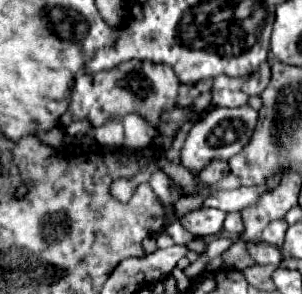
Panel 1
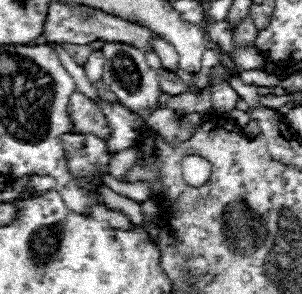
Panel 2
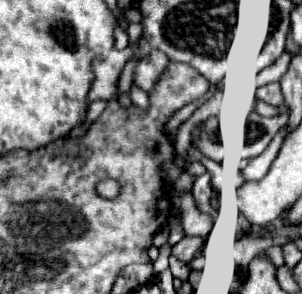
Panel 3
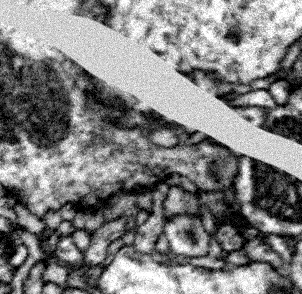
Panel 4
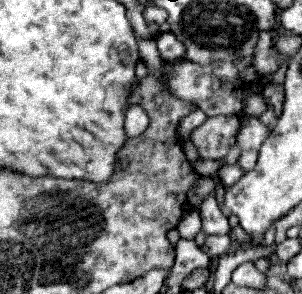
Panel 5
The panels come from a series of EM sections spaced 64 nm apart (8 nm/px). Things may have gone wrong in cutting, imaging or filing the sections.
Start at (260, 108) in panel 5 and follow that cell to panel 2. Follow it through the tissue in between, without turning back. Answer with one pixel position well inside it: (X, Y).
(81, 53)

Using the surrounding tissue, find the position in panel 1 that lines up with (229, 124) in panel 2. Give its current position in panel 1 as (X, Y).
(162, 227)

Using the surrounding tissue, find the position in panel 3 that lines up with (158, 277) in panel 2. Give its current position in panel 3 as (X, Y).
(13, 134)

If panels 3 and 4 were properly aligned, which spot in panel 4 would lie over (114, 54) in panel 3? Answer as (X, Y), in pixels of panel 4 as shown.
(236, 81)

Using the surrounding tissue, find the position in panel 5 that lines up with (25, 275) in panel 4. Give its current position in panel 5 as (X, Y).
(214, 293)

